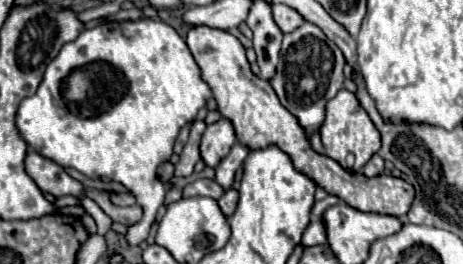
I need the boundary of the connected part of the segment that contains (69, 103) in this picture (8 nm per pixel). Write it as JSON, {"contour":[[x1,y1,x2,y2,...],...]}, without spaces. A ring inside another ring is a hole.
{"contour":[[152,18,108,22,82,30,76,40,62,46,60,54,48,64,36,94,22,100,16,114,16,128,22,140,40,156,64,168,74,168,86,178,110,178,124,184,144,210,136,228,128,228,124,236,130,246,138,246,148,240,150,226,166,194,166,186,156,178,156,168,172,156,180,128,196,120,198,110,206,106,210,96,210,86,200,78,198,64,172,26]]}

